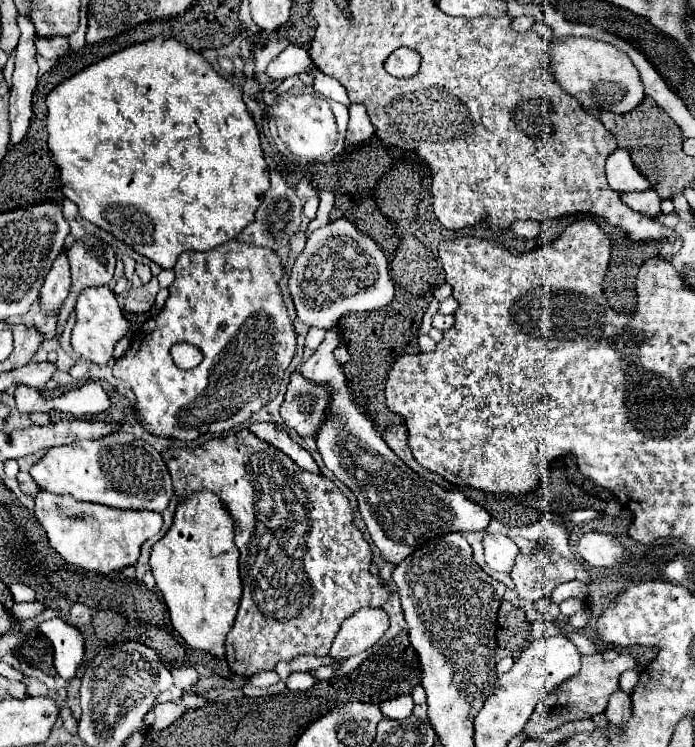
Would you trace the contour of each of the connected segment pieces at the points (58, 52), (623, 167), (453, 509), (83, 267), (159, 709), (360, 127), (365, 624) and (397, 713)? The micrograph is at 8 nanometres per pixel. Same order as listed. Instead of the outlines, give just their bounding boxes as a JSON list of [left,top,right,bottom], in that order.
[[37,37,71,59],[607,149,651,193],[301,329,491,565],[54,235,115,340],[145,691,205,731],[347,103,375,143],[329,609,389,659],[379,695,413,719]]

